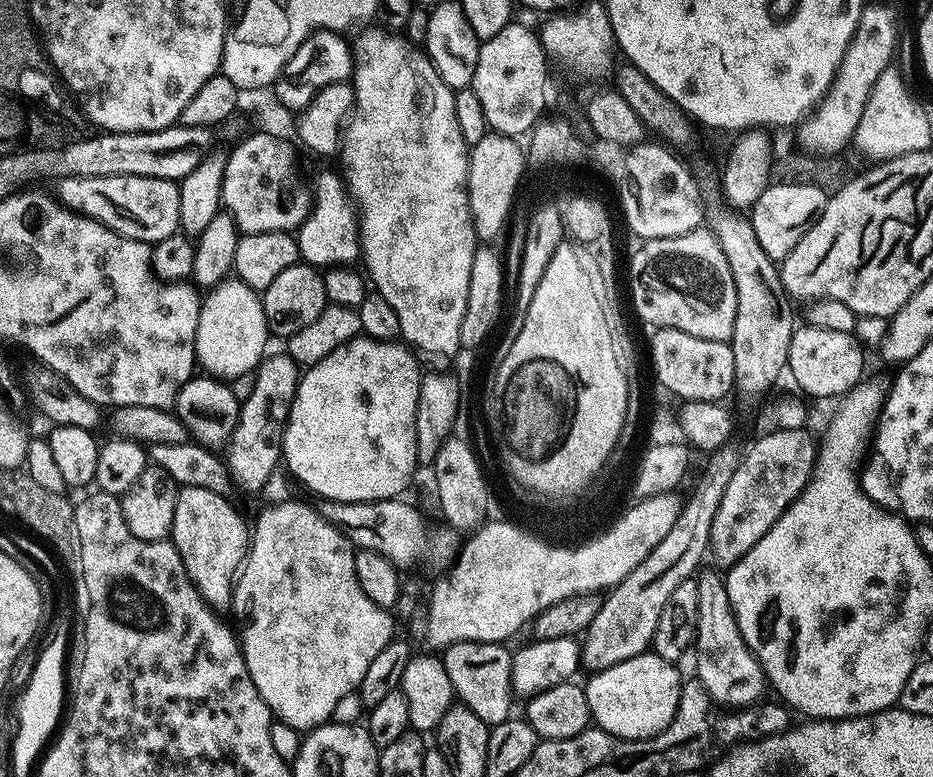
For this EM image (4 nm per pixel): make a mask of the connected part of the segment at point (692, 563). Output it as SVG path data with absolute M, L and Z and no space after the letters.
M709 517L696 522L696 528L699 528L699 532L692 532L692 536L676 536L676 532L670 530L662 542L658 542L646 555L645 560L607 593L608 598L601 601L599 611L586 628L588 634L581 649L581 661L586 668L600 671L620 661L643 655L649 649L658 618L666 606L666 598L674 594L683 580L693 575L692 571L699 566L704 552L706 556L709 551Z

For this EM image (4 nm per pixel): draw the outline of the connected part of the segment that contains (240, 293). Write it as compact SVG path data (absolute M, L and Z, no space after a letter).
M235 278L221 280L207 296L201 303L196 327L199 367L216 378L233 378L247 373L251 364L257 365L265 359L264 347L270 341L261 297Z

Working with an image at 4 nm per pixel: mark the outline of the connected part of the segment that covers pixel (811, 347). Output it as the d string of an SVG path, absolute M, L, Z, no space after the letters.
M797 327L790 338L787 371L792 380L808 396L843 397L861 383L864 352L860 341L851 332L825 328Z

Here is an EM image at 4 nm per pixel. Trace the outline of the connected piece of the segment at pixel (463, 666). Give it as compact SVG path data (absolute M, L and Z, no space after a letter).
M503 643L452 644L442 654L444 669L452 683L452 691L463 707L470 709L489 726L509 719L512 708L512 652Z

